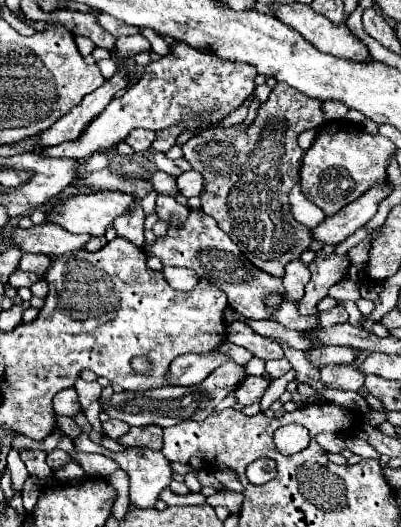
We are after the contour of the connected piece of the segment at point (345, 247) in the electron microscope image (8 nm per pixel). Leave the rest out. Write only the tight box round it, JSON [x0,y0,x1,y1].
[334,230,366,256]

